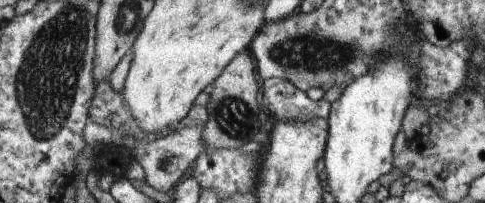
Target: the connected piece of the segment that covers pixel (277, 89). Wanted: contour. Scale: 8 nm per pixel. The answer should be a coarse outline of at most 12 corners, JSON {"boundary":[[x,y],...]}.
{"boundary":[[270,78],[263,106],[281,122],[330,117],[329,101],[313,101],[292,82]]}

